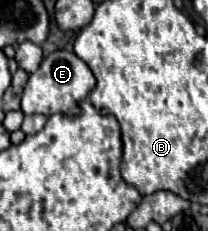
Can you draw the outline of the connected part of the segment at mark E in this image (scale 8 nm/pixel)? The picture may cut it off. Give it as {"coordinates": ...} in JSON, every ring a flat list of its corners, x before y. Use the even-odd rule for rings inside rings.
{"coordinates":[[56,50,42,60,36,72,30,74,24,86,24,94,22,94,22,112,24,114,46,114,46,116,52,116,56,112,78,114,80,112,78,102,88,98,94,84,96,84,94,74,74,52]]}

